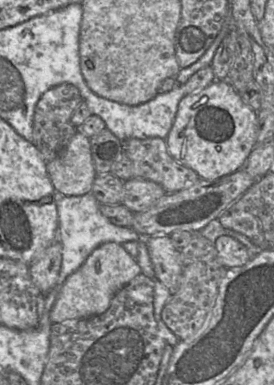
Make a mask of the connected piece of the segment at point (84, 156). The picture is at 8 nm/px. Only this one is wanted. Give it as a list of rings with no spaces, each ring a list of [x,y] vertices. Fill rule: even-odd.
[[[78,131],[59,152],[57,157],[46,164],[54,189],[59,195],[81,196],[91,193],[97,172],[91,155],[90,138]]]

